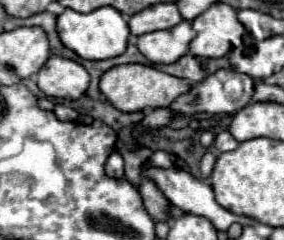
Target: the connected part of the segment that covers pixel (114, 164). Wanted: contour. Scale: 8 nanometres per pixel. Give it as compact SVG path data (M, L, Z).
M113 151L109 155L109 159L105 163L105 173L113 179L123 179L123 157L117 151Z

